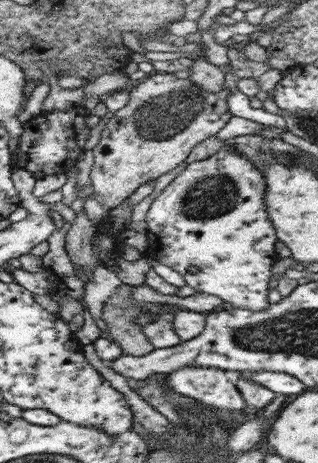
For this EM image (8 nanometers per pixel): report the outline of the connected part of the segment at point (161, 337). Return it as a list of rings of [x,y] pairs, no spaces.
[[[152,305],[156,319],[143,327],[146,337],[156,349],[171,348],[184,343],[174,329],[176,314],[182,308],[177,305]]]

